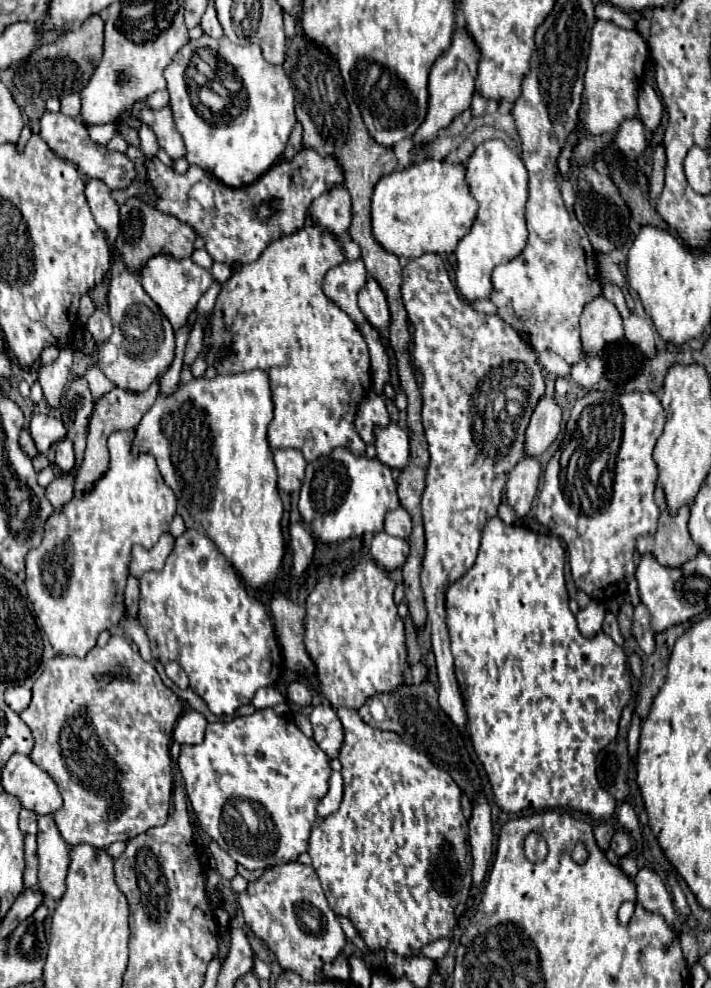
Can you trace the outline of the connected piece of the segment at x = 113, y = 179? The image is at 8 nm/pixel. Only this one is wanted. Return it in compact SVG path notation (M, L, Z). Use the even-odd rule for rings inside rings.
M45 111L43 117L39 119L39 135L41 135L41 139L49 145L49 149L55 155L59 155L59 157L71 161L73 165L77 165L83 175L105 181L111 189L123 189L135 177L133 163L127 159L125 153L107 151L105 145L99 145L99 143L91 141L89 135L87 135L85 125L77 123L73 117L67 117L63 113L49 113L49 111Z

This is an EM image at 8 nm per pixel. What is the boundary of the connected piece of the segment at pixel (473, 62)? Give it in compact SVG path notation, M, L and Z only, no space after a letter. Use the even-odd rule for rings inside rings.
M457 27L453 33L451 47L433 63L431 75L429 75L429 111L425 123L417 129L413 139L417 145L433 141L441 129L445 129L457 115L461 115L471 105L471 97L475 91L475 79L477 79L477 67L481 61L481 51L469 31L465 27Z

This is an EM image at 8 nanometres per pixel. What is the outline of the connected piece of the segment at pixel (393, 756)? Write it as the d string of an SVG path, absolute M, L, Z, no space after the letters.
M339 707L337 709L337 717L343 723L343 733L345 733L345 743L341 747L341 775L343 775L343 783L345 783L345 793L343 793L343 803L339 807L337 813L325 817L319 825L313 827L311 831L311 839L309 839L309 855L313 859L313 869L319 875L321 887L327 895L327 901L331 905L331 909L341 915L347 917L355 929L359 931L359 935L363 937L363 941L367 943L367 947L371 951L395 951L401 957L413 957L421 951L421 947L445 939L445 937L453 937L459 919L465 915L467 911L467 899L469 899L469 891L473 887L473 859L471 859L471 847L469 847L469 835L467 835L467 819L463 817L461 811L461 791L459 787L453 783L453 779L449 777L447 771L441 771L439 767L435 767L425 755L421 755L419 751L415 751L413 747L409 747L397 733L391 731L381 731L381 729L373 729L369 725L365 725L355 709L347 709L347 707Z

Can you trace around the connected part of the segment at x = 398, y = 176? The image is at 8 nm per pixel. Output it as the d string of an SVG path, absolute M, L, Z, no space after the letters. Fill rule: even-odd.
M423 159L401 171L389 173L379 179L373 193L373 235L383 249L405 255L419 257L423 253L451 253L457 243L469 233L473 219L477 215L477 201L465 183L465 165Z

